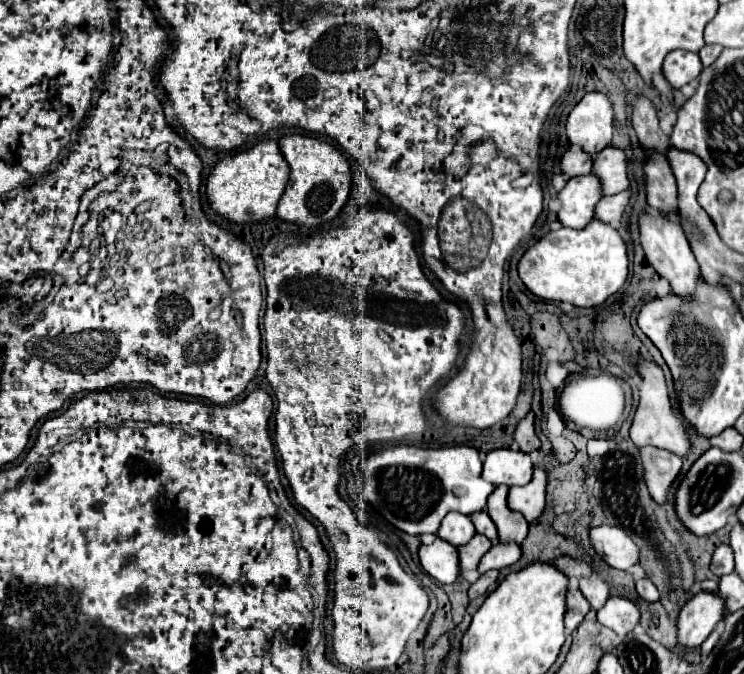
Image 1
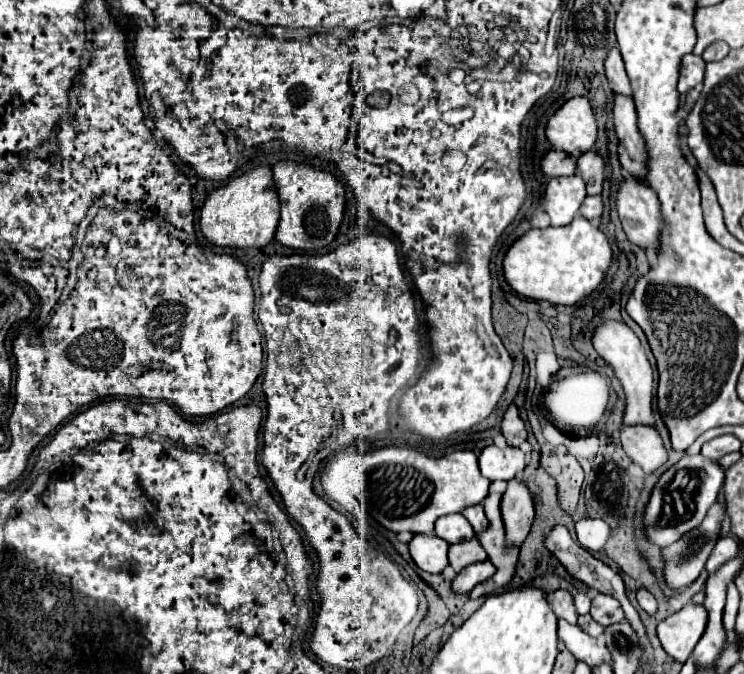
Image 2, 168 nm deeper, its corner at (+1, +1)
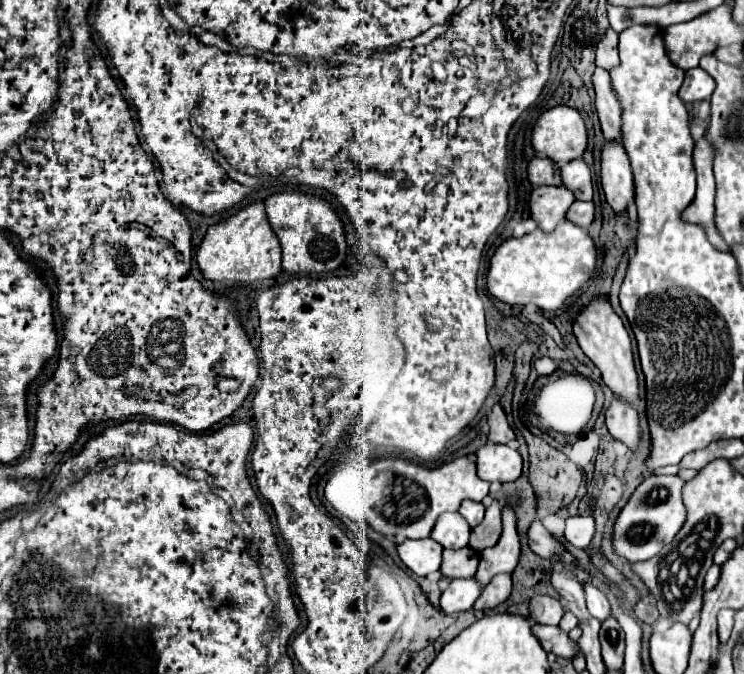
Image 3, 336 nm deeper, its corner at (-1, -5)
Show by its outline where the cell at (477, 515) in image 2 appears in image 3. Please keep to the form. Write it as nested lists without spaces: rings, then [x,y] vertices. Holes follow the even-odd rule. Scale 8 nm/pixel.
[[[463,501],[461,503],[461,509],[459,509],[459,513],[467,519],[467,523],[471,525],[471,527],[475,527],[475,525],[479,525],[481,521],[483,521],[483,513],[485,513],[485,505],[483,503],[475,503],[475,501]]]

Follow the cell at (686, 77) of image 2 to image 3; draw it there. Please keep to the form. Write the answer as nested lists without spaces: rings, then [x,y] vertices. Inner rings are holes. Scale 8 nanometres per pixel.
[[[695,67],[695,69],[689,69],[685,73],[685,81],[683,81],[683,87],[679,89],[679,97],[683,101],[703,101],[703,99],[709,99],[715,91],[715,81],[713,77],[703,71],[701,67]]]

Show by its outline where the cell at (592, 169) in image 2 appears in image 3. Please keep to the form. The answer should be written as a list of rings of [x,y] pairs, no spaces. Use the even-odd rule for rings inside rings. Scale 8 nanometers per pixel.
[[[575,159],[559,169],[563,187],[573,191],[575,199],[591,201],[593,197],[593,183],[591,183],[591,169],[585,165],[583,159]]]

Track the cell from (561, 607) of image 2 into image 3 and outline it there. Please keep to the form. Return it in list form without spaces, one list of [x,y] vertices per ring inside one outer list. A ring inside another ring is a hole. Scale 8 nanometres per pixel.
[[[533,597],[529,601],[529,619],[539,625],[559,625],[563,617],[563,607],[553,597]]]

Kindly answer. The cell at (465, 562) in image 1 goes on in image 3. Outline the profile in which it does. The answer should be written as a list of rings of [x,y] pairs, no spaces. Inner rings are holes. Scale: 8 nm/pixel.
[[[463,547],[463,549],[445,549],[443,551],[443,561],[441,561],[441,573],[449,579],[469,579],[475,575],[479,565],[479,553],[473,551],[471,547]]]

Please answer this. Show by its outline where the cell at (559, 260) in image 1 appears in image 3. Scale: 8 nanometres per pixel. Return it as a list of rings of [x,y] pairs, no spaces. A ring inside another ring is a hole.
[[[563,221],[553,233],[535,229],[519,239],[505,239],[493,253],[487,271],[487,293],[509,305],[533,303],[543,311],[559,309],[595,273],[595,245],[587,231]]]

